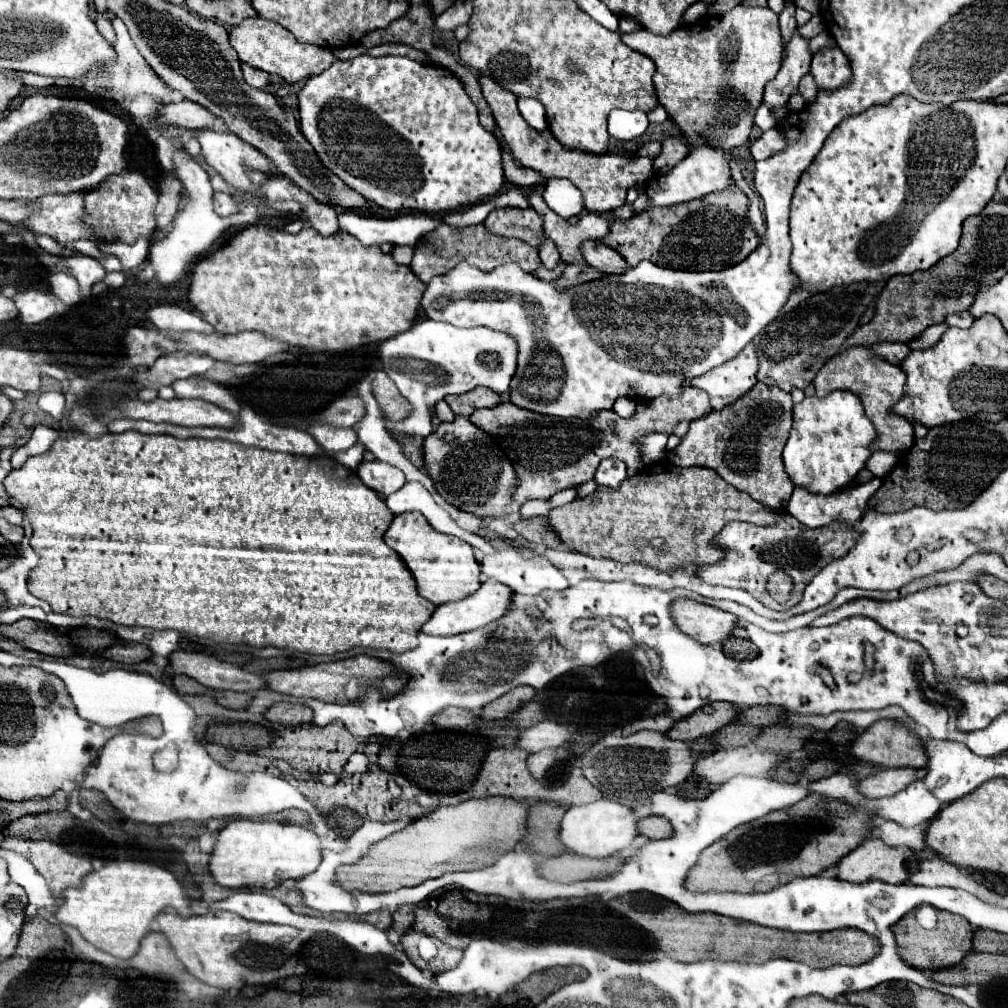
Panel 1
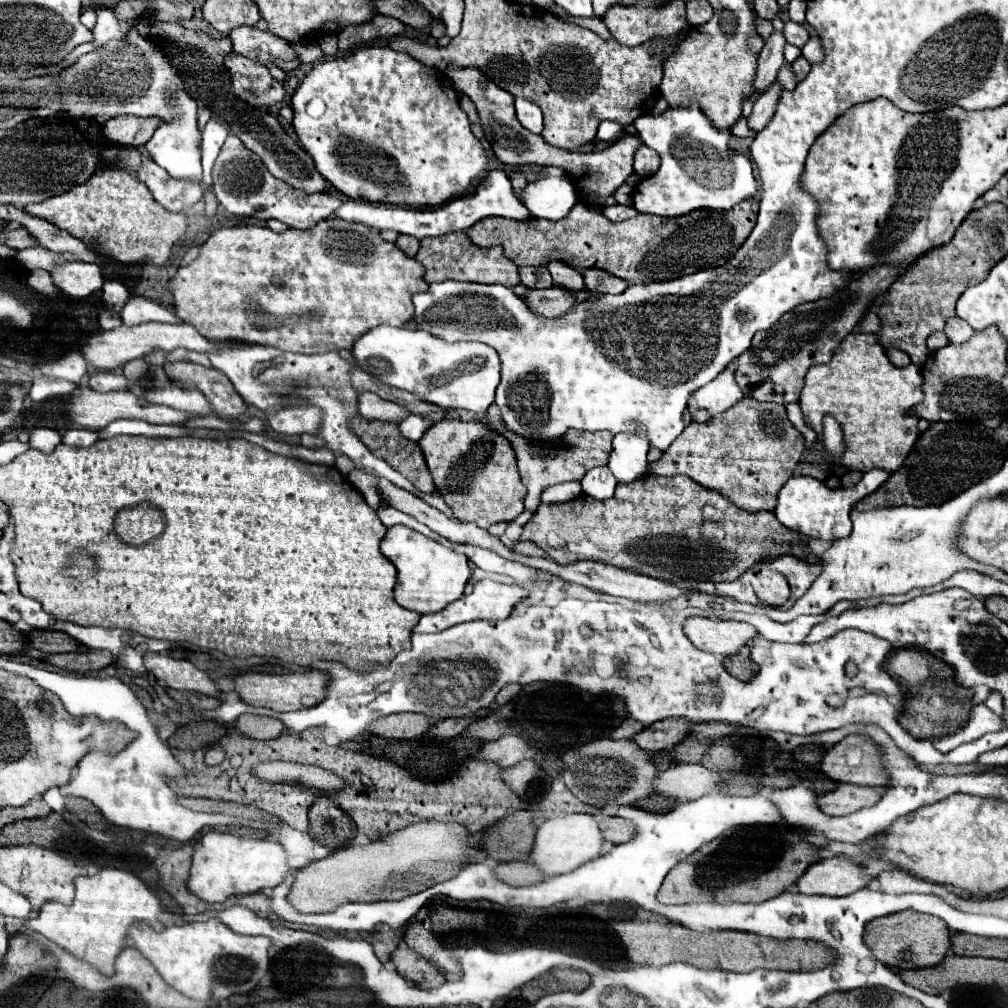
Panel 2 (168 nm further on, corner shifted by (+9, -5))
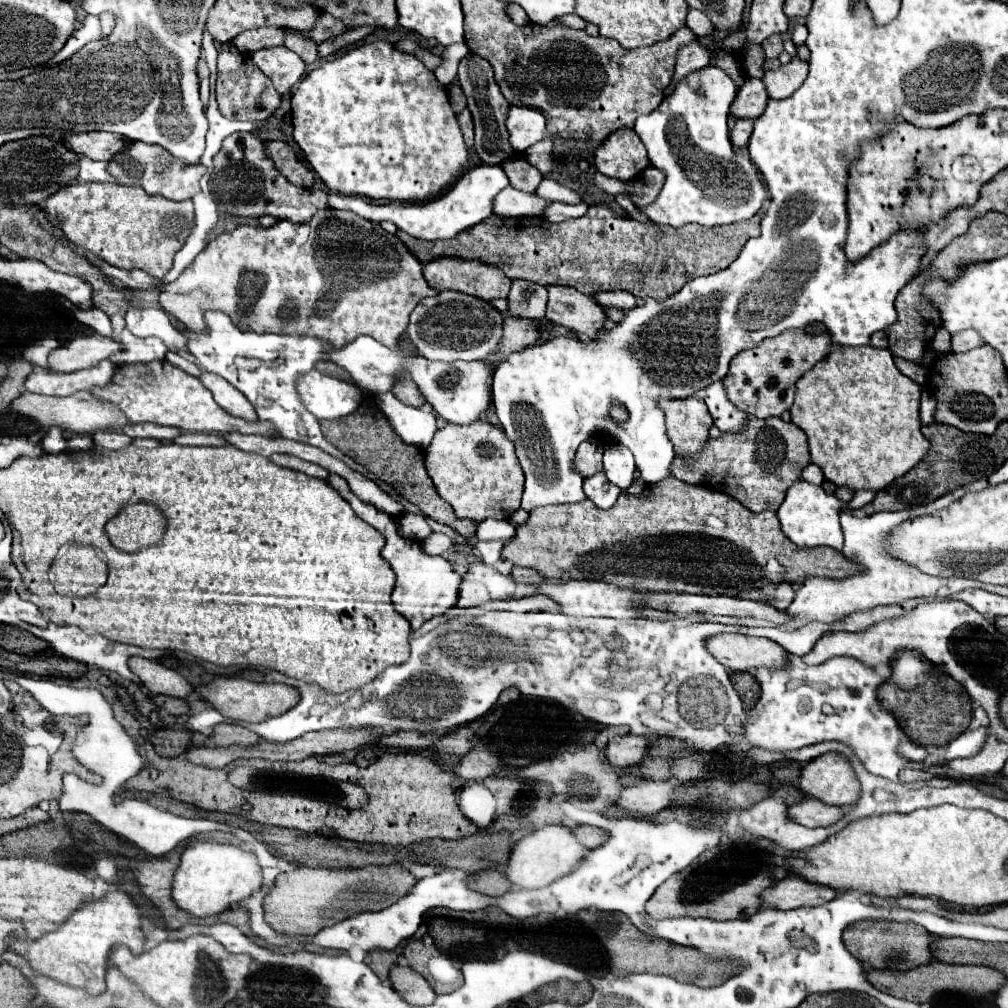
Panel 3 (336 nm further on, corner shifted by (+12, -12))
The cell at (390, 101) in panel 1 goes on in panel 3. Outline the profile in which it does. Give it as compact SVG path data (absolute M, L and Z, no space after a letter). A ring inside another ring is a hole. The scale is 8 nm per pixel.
M379 40L373 44L363 44L359 48L353 48L349 52L345 52L343 56L335 58L335 60L325 60L319 68L311 70L299 84L297 92L291 98L291 118L293 118L293 138L299 144L299 148L305 152L307 160L311 162L313 170L319 174L319 178L335 192L343 192L343 194L363 194L367 198L373 200L401 200L401 202L425 202L435 198L437 194L443 194L447 188L451 188L455 184L455 180L467 172L463 170L469 162L469 154L467 154L467 146L463 142L463 134L457 122L457 116L449 104L447 98L447 88L443 88L437 80L435 74L431 70L427 70L423 66L421 60L417 60L415 56L397 50L391 42L387 40Z

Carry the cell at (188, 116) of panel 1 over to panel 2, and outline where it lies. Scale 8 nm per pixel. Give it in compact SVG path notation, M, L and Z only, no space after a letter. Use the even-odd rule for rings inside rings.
M124 115L124 117L114 117L106 121L104 125L104 135L120 145L130 145L130 147L142 147L150 141L154 131L162 125L160 117L138 117L138 115Z

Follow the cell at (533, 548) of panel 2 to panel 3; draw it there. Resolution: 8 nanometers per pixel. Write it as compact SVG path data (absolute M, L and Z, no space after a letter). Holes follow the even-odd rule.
M513 568L511 576L515 582L521 582L521 584L539 584L543 580L539 572L533 572L531 568Z

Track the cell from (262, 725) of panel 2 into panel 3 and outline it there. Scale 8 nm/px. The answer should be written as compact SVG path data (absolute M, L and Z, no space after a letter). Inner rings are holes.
M219 724L213 728L211 742L215 746L233 746L233 744L251 746L251 744L257 744L259 738L253 732L249 732L247 728L241 728L235 724Z

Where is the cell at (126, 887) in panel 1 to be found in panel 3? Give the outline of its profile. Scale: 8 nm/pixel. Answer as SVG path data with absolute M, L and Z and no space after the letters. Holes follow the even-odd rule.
M115 890L107 894L105 898L99 898L95 902L87 902L83 908L71 914L71 918L61 924L57 930L41 936L39 940L31 942L19 942L15 938L7 940L7 948L15 954L23 956L31 970L53 978L61 984L67 984L71 988L81 988L89 992L91 996L103 992L105 988L105 972L107 972L107 960L109 950L115 944L127 946L133 954L139 954L143 950L145 938L141 932L141 916L137 912L137 906L131 902L127 894L121 890Z

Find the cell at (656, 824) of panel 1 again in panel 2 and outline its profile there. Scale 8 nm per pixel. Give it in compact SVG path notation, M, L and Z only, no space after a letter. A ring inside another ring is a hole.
M602 817L600 829L604 839L612 843L626 843L636 835L636 825L622 817Z

